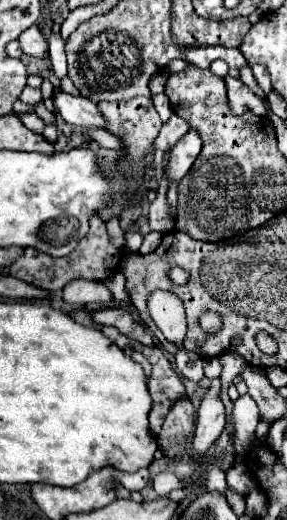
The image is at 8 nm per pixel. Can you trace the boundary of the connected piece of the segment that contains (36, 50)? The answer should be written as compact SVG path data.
M30 26L28 30L24 30L18 36L18 42L22 46L22 52L28 56L46 56L46 52L48 52L46 38L38 30L38 26Z

